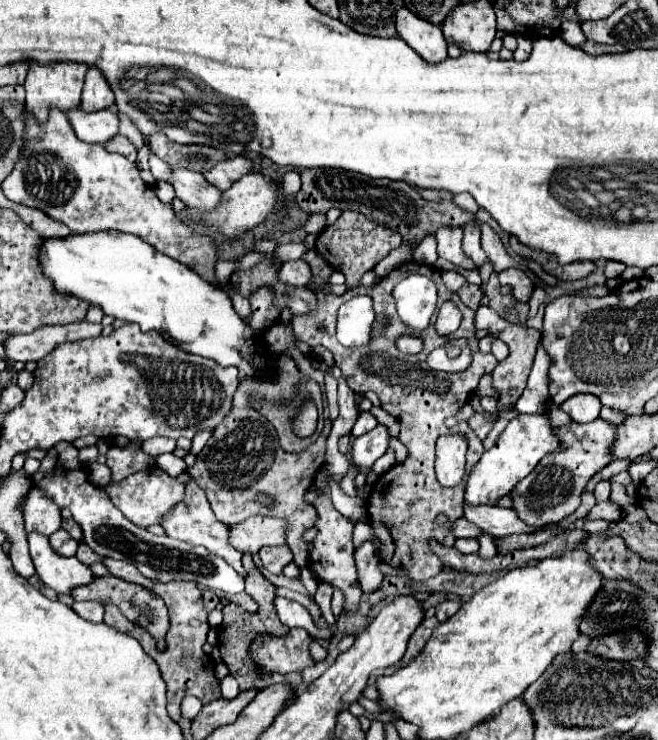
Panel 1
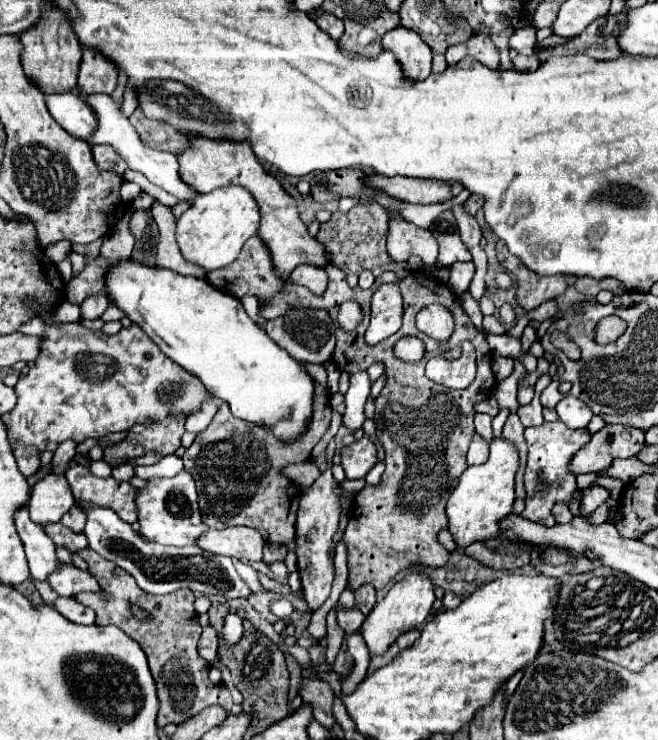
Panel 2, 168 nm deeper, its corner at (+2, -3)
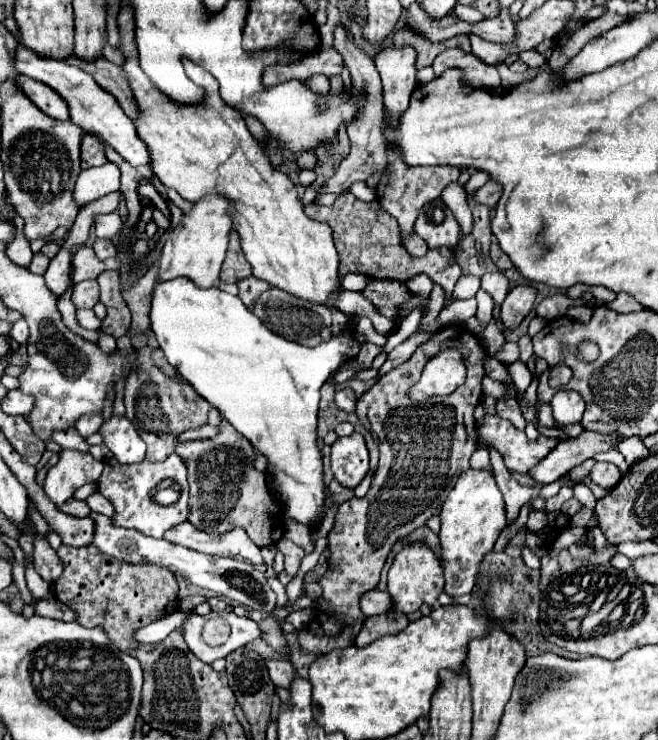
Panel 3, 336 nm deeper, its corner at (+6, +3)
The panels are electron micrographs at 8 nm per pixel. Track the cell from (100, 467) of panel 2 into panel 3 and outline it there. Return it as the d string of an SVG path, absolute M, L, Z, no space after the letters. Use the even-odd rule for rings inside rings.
M69 427L65 431L53 431L51 441L59 443L63 449L77 449L77 451L87 451L87 443L85 439L77 433L75 427Z

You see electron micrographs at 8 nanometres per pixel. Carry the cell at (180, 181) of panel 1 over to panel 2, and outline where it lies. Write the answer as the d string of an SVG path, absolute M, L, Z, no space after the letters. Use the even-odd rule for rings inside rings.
M89 95L85 99L93 107L97 119L99 119L99 127L93 133L93 137L89 137L89 143L95 143L95 145L105 143L105 145L115 147L115 151L127 161L127 165L131 169L141 171L151 183L159 185L161 189L165 189L167 193L171 193L179 201L193 201L199 195L195 189L191 189L191 185L187 185L183 179L179 179L179 161L177 161L177 155L167 153L167 151L155 151L155 149L149 149L145 143L141 143L137 131L133 129L129 119L121 115L119 105L113 103L111 97L107 97L107 95Z

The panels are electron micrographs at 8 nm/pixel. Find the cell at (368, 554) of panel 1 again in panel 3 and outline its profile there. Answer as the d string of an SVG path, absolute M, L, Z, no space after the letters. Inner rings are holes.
M375 589L363 595L361 599L361 609L365 615L383 615L383 613L391 613L393 611L393 603L391 603L391 595Z

